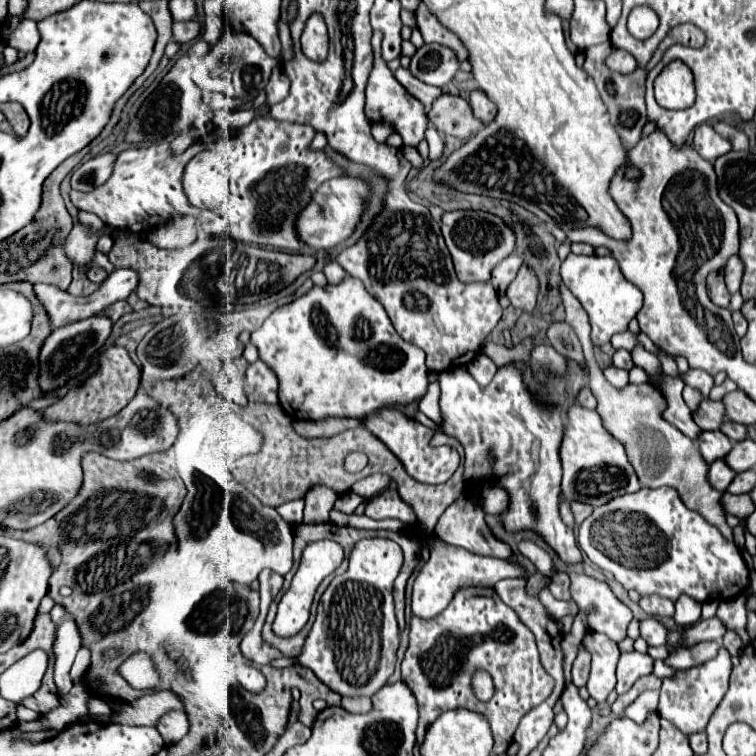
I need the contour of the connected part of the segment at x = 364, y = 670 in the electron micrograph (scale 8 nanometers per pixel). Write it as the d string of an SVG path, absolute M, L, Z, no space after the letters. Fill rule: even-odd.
M359 540L349 556L349 568L345 574L335 576L321 596L323 614L317 616L315 630L307 636L299 662L315 672L315 676L341 696L373 696L381 686L387 684L395 670L399 630L393 608L393 582L401 570L403 552L393 540Z

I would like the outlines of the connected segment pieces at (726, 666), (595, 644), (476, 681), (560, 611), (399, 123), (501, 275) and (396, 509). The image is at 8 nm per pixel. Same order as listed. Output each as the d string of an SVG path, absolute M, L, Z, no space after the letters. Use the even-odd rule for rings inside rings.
M725 648L719 650L715 660L709 660L707 664L701 664L699 668L679 670L673 680L663 680L659 708L657 708L659 716L673 722L685 734L703 732L707 728L713 712L721 704L723 696L727 694L729 674L731 674L731 656Z
M597 632L585 634L583 644L591 652L591 674L589 674L587 690L591 698L597 700L597 704L603 704L607 696L615 690L617 684L615 666L619 662L621 650L611 638Z
M475 672L475 678L473 678L473 690L475 690L475 696L479 700L489 700L493 696L493 682L491 678L487 676L487 672Z
M549 588L542 589L539 594L541 603L547 608L549 614L558 619L565 615L576 616L579 612L577 604L570 600L568 602L557 600L549 591Z
M373 32L371 38L373 44L373 72L369 76L369 84L367 84L367 106L365 106L365 114L369 120L373 122L387 122L395 128L395 132L401 134L403 144L405 146L417 146L423 138L425 138L425 128L427 128L427 118L423 112L423 104L419 100L415 100L393 76L393 72L389 70L387 62L381 56L381 36L379 32Z
M517 254L507 256L507 260L503 260L503 262L495 268L495 272L491 274L491 284L493 284L493 288L495 288L499 294L505 294L507 286L515 280L515 276L517 276L517 272L519 272L521 266L523 266L523 260L521 260Z
M383 490L381 494L373 496L373 500L367 502L364 515L376 520L397 519L417 526L413 508L401 500L397 490Z

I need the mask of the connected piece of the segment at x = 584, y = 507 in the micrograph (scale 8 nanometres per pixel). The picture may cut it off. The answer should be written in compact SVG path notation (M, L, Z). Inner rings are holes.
M571 502L571 508L573 508L573 514L575 514L575 522L577 524L581 524L593 512L593 508L589 504L581 504L581 502Z

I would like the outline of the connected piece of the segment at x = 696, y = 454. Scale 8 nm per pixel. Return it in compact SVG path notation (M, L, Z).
M561 282L561 300L567 312L567 322L573 326L573 330L577 332L584 353L585 360L589 367L589 386L593 390L593 394L597 396L597 412L603 418L603 426L625 446L627 458L631 462L631 466L635 468L639 482L643 488L661 488L661 486L671 486L679 492L681 500L687 504L687 508L703 514L711 524L715 524L725 538L733 538L733 530L729 528L727 520L725 520L725 508L721 504L721 498L725 492L719 492L715 488L711 488L709 480L707 480L707 462L703 460L699 446L693 440L687 440L687 436L683 432L679 432L673 424L669 424L663 418L663 412L667 408L667 400L663 398L663 394L653 388L653 384L644 383L639 386L629 386L627 388L613 388L603 378L603 373L598 364L595 364L593 344L589 340L589 320L587 320L587 312L583 310L583 306L579 304L579 300L569 292L569 288Z

